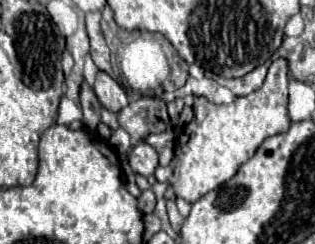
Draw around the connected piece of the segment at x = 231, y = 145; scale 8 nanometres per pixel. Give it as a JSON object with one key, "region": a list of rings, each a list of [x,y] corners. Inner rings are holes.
{"region":[[[269,69],[261,89],[235,97],[229,105],[215,105],[205,97],[197,97],[193,111],[195,117],[185,125],[177,141],[173,189],[177,197],[195,203],[205,193],[229,181],[237,169],[255,155],[259,145],[277,133],[289,129],[291,119],[287,113],[287,73],[289,69]]]}

